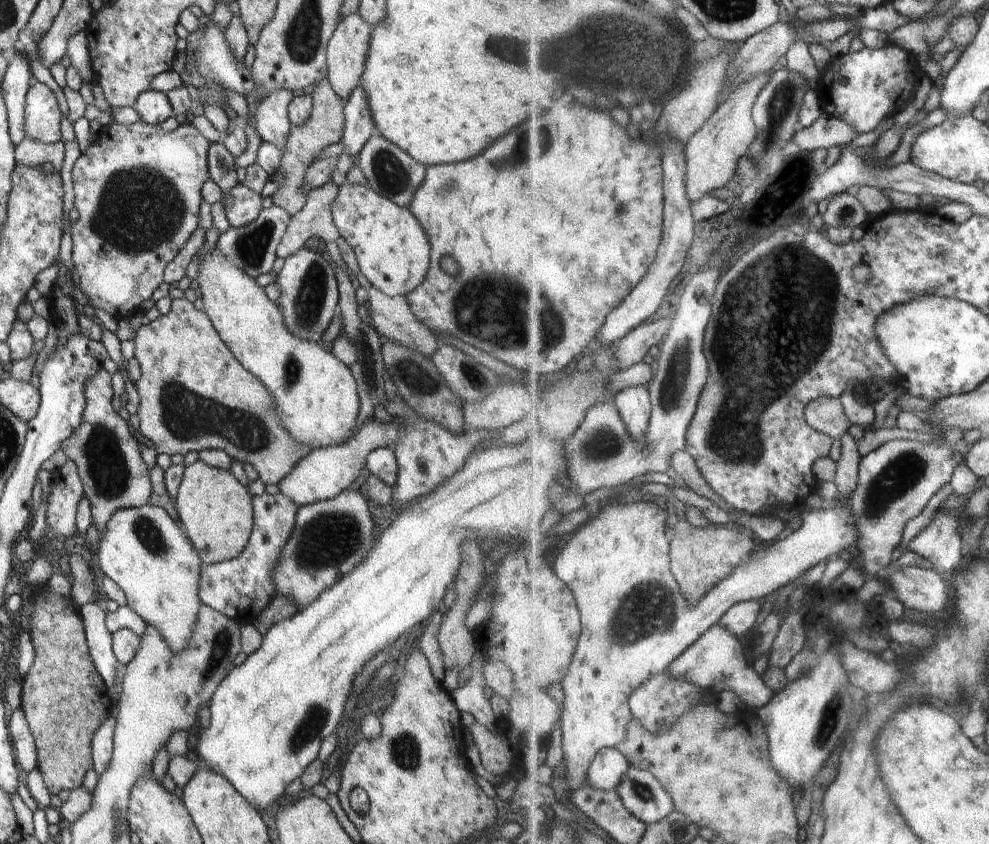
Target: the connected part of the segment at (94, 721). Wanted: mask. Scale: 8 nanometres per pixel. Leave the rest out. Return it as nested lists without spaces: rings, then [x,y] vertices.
[[[46,585],[41,586],[28,604],[32,614],[30,616],[30,630],[31,640],[35,649],[35,658],[29,674],[22,678],[21,682],[21,710],[25,715],[30,733],[32,734],[36,753],[37,753],[37,770],[42,776],[44,785],[50,795],[58,795],[62,790],[72,791],[74,788],[80,787],[83,784],[85,775],[93,768],[93,761],[91,758],[91,741],[96,730],[106,721],[109,716],[109,710],[112,708],[111,698],[107,695],[107,689],[102,681],[102,678],[98,675],[93,661],[90,659],[89,649],[85,638],[85,627],[83,619],[78,610],[73,607],[71,598],[64,596],[56,596],[56,594],[50,594]]]

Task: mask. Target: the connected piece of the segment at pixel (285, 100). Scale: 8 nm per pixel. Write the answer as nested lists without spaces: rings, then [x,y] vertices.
[[[292,90],[274,92],[257,106],[255,127],[264,143],[274,144],[278,151],[285,150],[292,130],[288,119],[288,108],[294,99]]]

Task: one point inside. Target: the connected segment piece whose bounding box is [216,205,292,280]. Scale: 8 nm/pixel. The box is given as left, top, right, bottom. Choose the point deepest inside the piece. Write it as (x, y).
(252, 248)

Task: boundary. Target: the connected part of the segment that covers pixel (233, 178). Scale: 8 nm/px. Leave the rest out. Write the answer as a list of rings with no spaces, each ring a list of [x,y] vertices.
[[[222,142],[212,143],[207,157],[209,178],[216,183],[223,192],[230,191],[237,186],[237,166],[234,157],[223,146]]]

